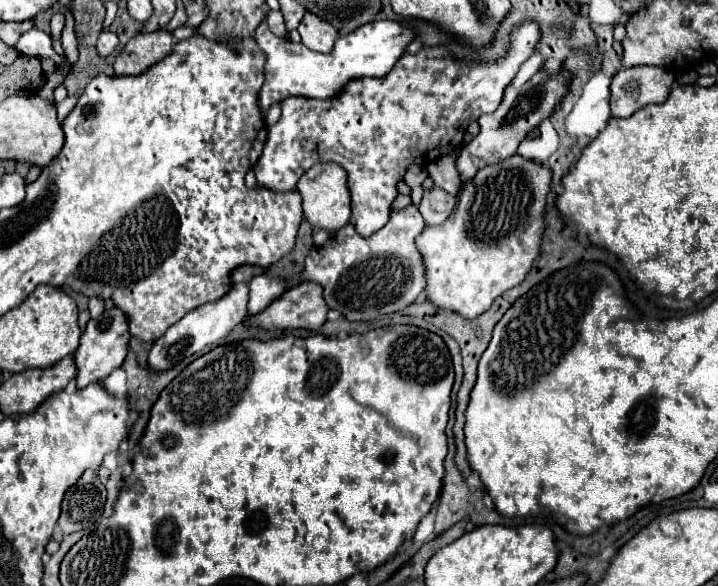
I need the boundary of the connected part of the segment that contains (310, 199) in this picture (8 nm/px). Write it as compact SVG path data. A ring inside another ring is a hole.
M317 163L297 183L297 191L301 193L303 219L313 225L313 229L333 231L341 229L351 219L351 195L347 189L347 173L339 169L337 163Z

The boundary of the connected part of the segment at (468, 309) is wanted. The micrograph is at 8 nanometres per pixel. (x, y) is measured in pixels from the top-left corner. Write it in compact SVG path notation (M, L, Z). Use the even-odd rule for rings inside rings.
M519 155L507 157L497 165L479 169L479 173L471 181L463 183L451 219L447 219L443 225L425 227L423 233L415 239L415 245L423 257L423 269L427 277L425 295L435 307L453 311L463 319L475 319L485 313L501 293L513 289L525 279L533 261L539 255L549 183L551 171L547 167L535 161L527 161Z

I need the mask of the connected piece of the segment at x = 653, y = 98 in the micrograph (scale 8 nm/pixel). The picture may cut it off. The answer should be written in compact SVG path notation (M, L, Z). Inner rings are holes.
M657 66L621 69L611 81L613 117L631 117L649 103L663 103L671 91L675 73Z

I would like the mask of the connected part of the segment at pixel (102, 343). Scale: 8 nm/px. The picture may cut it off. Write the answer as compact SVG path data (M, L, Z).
M109 309L101 313L99 317L91 319L81 335L81 343L75 351L75 367L77 367L77 389L87 387L89 383L99 383L103 381L113 369L121 367L125 355L127 355L127 343L129 343L129 327L127 327L127 317L117 309Z

